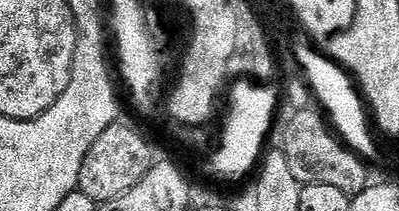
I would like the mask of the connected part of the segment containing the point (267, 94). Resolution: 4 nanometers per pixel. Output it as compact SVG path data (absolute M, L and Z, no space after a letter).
M242 85L238 93L242 96L233 107L230 113L230 120L227 121L218 150L215 151L212 159L207 163L204 171L216 181L232 183L244 178L251 170L259 164L264 147L264 139L276 119L276 112L279 108L278 91L272 85Z

